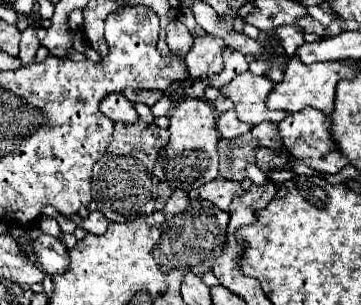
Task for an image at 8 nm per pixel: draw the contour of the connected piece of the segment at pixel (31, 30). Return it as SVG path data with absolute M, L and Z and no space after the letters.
M37 18L33 24L29 24L29 28L21 34L21 52L19 52L19 58L21 62L29 64L35 60L35 52L39 48L39 38L37 38L37 30L41 28L41 18Z

